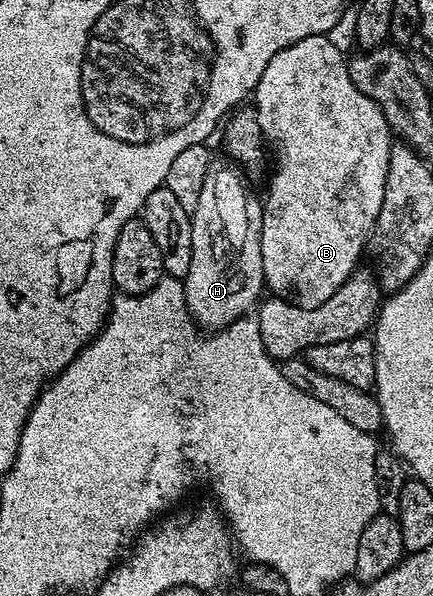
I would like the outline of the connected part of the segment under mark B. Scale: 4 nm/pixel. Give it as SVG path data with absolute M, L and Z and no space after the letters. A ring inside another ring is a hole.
M329 35L325 36L309 36L300 42L296 42L292 46L288 46L284 50L280 50L276 54L276 58L272 58L272 62L268 62L267 68L264 69L264 74L260 74L260 82L254 87L252 93L252 107L258 113L258 121L260 122L260 130L262 131L263 141L268 145L269 151L272 153L272 164L274 160L274 177L270 180L270 189L266 192L266 205L261 205L260 215L262 218L262 233L260 234L260 258L264 262L264 278L266 279L265 287L270 288L275 297L279 300L287 300L290 304L295 304L301 308L315 308L316 306L324 306L324 302L328 302L328 298L332 298L332 294L336 294L336 290L340 290L340 286L344 286L344 282L354 275L359 267L358 259L362 256L362 251L367 251L368 241L371 239L374 223L378 221L380 214L380 206L384 206L384 182L388 178L388 158L390 157L390 145L392 143L392 133L388 122L384 118L384 114L380 110L380 106L376 102L372 102L372 98L368 98L368 94L360 94L360 90L356 90L356 82L352 82L350 77L350 66L347 57L342 57L342 52L336 45L330 41Z

